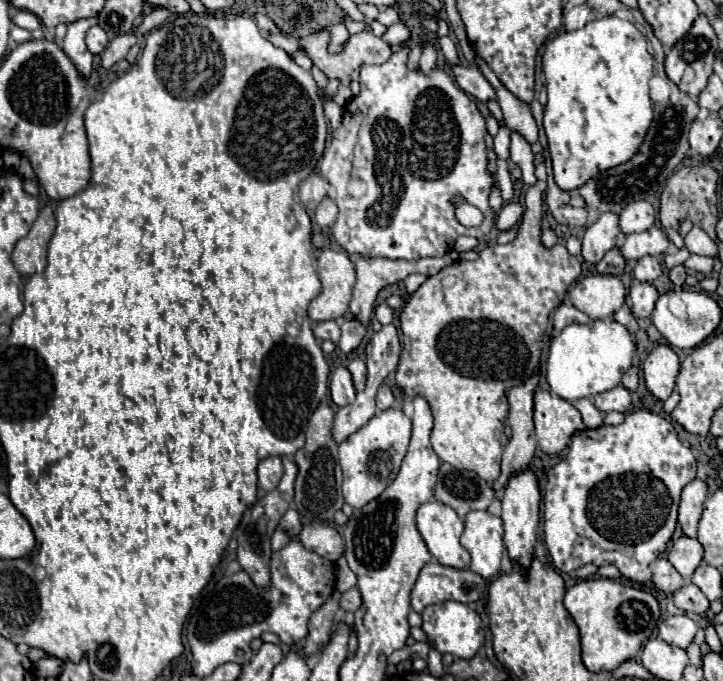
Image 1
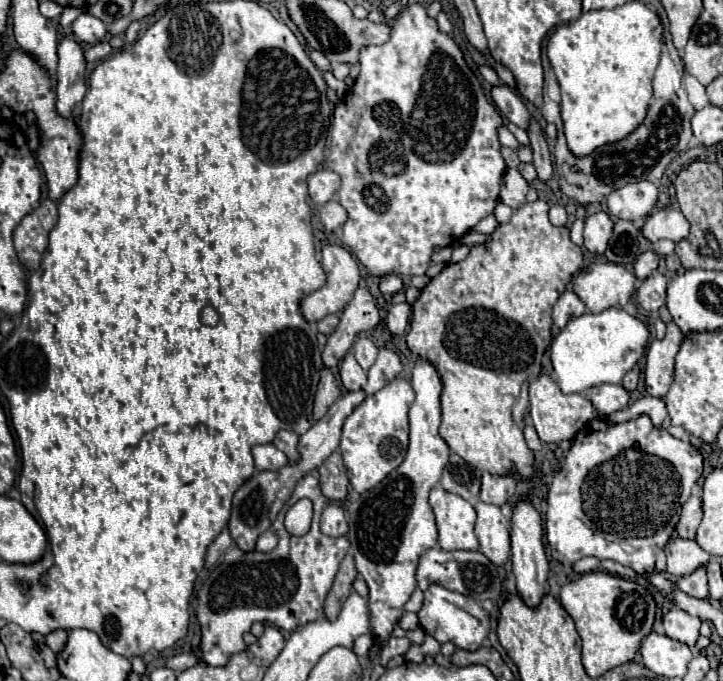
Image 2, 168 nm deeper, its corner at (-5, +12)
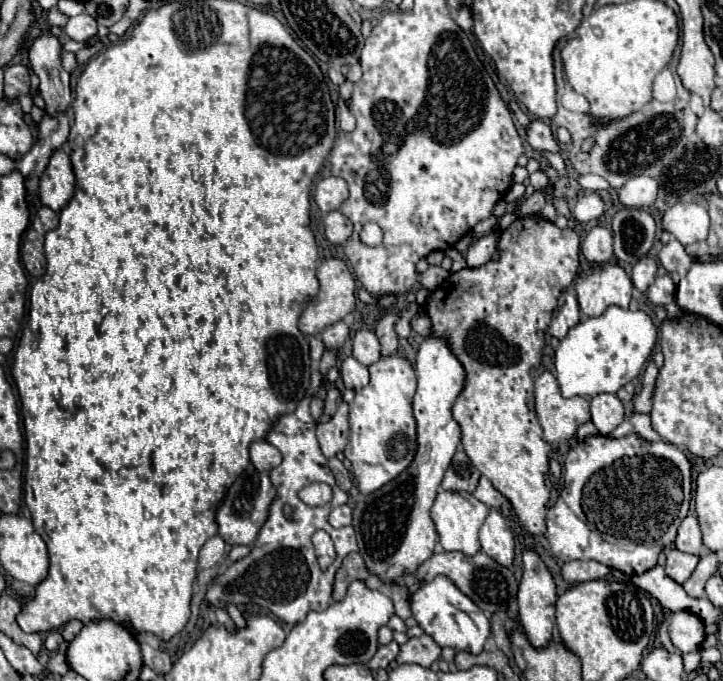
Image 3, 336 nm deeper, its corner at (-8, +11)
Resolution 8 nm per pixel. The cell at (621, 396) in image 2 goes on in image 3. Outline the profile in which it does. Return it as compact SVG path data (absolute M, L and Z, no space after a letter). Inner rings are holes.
M600 393L590 403L592 423L600 431L600 435L612 433L622 421L624 421L624 407L622 401L618 401L616 395Z

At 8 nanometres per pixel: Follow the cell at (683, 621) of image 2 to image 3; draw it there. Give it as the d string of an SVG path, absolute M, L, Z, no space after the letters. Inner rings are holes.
M690 611L672 613L670 617L670 639L680 653L692 653L702 647L706 633L704 623Z

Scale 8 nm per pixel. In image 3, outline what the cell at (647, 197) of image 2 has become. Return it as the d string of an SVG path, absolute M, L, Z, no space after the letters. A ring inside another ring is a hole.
M638 175L622 185L618 197L624 207L648 207L656 201L656 193L658 183L648 175Z

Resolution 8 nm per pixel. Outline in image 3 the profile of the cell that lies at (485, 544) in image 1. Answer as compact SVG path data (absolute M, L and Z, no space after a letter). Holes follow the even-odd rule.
M492 509L480 529L482 551L496 563L510 567L514 561L514 537L506 519L498 509Z

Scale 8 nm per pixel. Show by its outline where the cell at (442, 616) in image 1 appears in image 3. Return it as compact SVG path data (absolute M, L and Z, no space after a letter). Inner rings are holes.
M438 575L430 583L422 583L416 593L410 595L410 609L416 623L430 635L440 647L452 647L456 651L468 651L478 655L490 637L490 621L448 577Z

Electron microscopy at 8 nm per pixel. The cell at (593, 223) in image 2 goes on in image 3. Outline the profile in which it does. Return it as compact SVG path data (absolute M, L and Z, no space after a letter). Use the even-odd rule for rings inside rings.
M598 225L592 231L588 231L586 239L582 241L582 255L590 261L590 263L608 263L614 255L612 249L612 233Z

